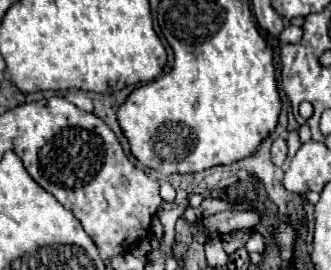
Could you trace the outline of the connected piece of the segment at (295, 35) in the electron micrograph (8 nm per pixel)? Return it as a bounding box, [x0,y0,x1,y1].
[280,26,302,44]

